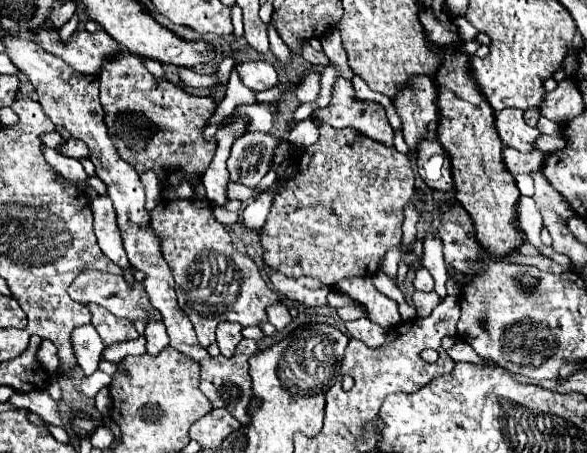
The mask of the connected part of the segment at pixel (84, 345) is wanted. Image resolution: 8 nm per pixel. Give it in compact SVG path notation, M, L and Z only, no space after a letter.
M84 324L72 332L72 344L74 344L74 354L78 358L78 366L84 370L86 376L94 374L98 370L100 354L104 350L104 344L94 330L92 324Z

